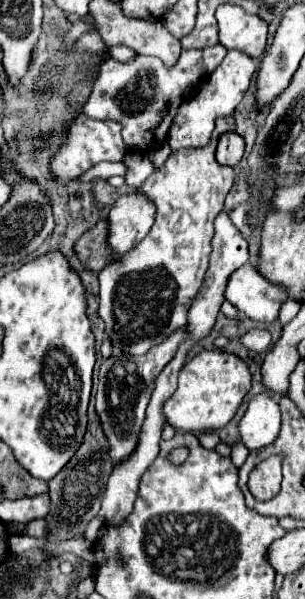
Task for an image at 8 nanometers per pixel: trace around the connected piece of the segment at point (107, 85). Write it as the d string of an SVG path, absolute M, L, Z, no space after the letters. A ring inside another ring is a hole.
M223 45L181 51L181 57L173 67L165 67L157 57L137 55L133 63L117 63L109 57L93 85L85 105L85 115L91 119L109 119L119 123L123 141L135 151L147 151L155 143L165 141L183 97L215 71L225 53L227 49Z

